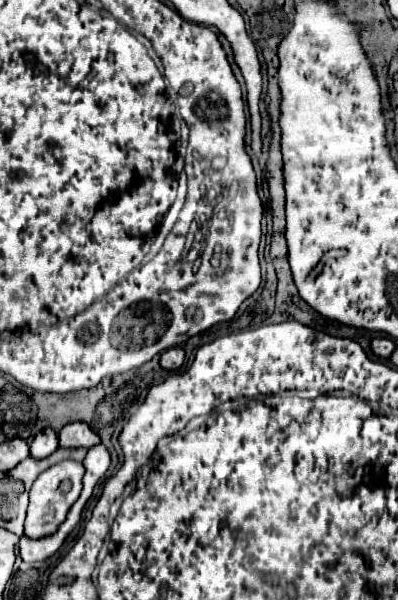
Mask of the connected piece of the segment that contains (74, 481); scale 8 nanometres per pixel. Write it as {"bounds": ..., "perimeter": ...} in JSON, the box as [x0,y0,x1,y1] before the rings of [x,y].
{"bounds":[25,462,83,538],"perimeter":[[[59,462],[51,466],[51,470],[45,470],[37,480],[35,486],[31,488],[29,494],[29,508],[27,508],[27,518],[25,518],[25,536],[27,538],[45,538],[57,532],[61,522],[65,520],[69,508],[75,504],[75,500],[81,494],[81,478],[83,478],[83,464],[81,462]]]}

